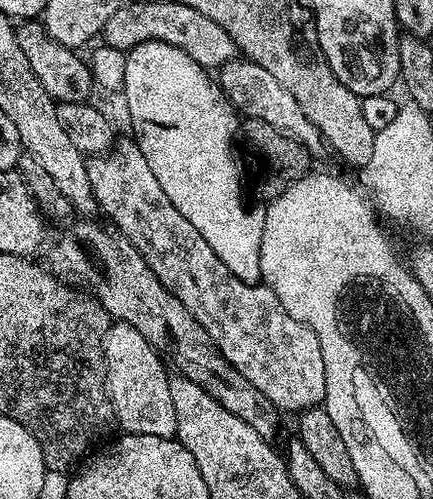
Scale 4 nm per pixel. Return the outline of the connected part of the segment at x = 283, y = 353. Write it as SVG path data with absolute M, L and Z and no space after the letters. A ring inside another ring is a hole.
M127 138L120 144L120 152L116 150L109 151L107 154L93 155L87 161L88 177L92 193L96 199L99 211L105 212L109 216L111 223L119 232L132 243L142 254L142 258L154 270L158 282L198 318L198 326L210 334L212 341L218 346L218 350L238 370L238 374L243 374L250 383L258 386L270 402L280 409L281 413L299 414L308 408L315 408L323 405L324 395L326 394L326 366L322 362L322 346L310 330L308 324L298 322L278 302L278 294L270 290L262 282L258 284L247 284L242 282L210 250L210 242L174 210L174 202L166 198L166 190L158 186L158 178L154 178L154 170L146 162L142 150L136 145L135 139Z

